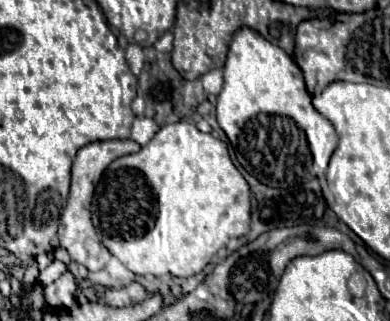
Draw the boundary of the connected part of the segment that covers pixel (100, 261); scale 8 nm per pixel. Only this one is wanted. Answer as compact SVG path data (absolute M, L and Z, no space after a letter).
M131 138L127 140L105 140L105 142L91 142L87 146L83 146L77 156L73 160L73 170L71 170L71 194L69 194L69 200L67 200L67 206L61 214L61 224L59 224L59 240L61 240L61 248L65 248L69 252L69 256L87 266L87 270L91 272L97 272L101 268L107 266L107 262L111 260L111 252L99 242L97 238L97 232L93 228L91 212L89 212L89 206L91 206L91 200L93 200L93 192L95 192L95 186L97 182L101 180L103 176L103 170L119 156L125 156L125 154L131 154L131 152L139 152L139 144Z

